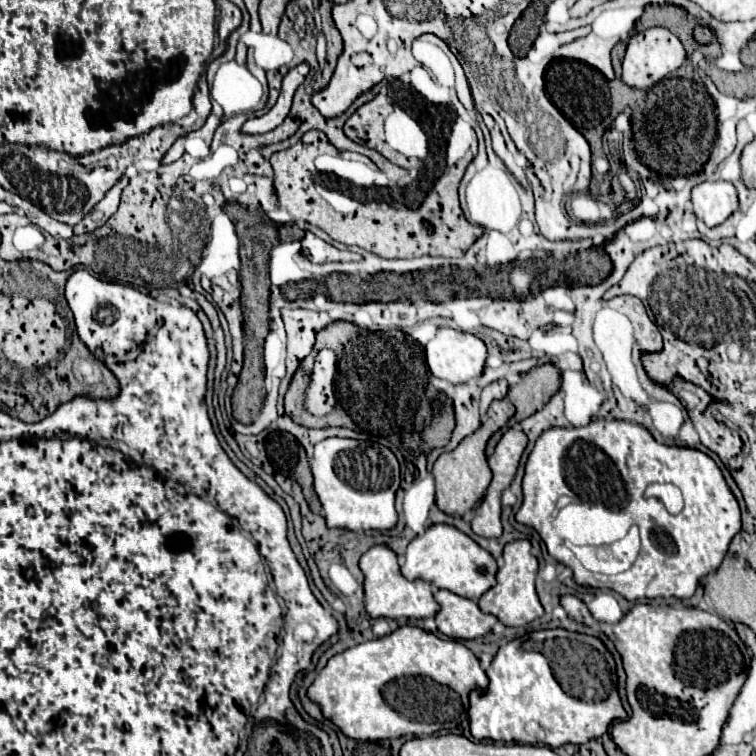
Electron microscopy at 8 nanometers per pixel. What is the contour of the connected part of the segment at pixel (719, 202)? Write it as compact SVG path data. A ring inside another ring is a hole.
M701 182L691 190L693 212L707 226L725 222L737 210L737 190L731 182Z

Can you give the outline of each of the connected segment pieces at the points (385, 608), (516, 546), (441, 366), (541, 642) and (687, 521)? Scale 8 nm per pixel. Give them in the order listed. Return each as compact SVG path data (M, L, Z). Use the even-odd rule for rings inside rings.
M381 544L381 546L369 548L361 556L359 566L365 576L365 582L363 582L365 608L371 618L395 618L397 620L397 618L429 618L437 614L439 604L435 602L431 594L431 584L425 580L411 582L403 578L403 574L399 572L397 554L389 546Z
M519 540L519 542L511 542L505 546L503 560L505 564L497 572L497 584L479 598L479 608L487 614L497 616L497 620L503 622L505 626L525 626L533 622L535 618L543 616L543 606L535 592L537 558L531 554L529 540Z
M439 328L435 338L427 342L425 356L427 356L427 366L433 376L445 378L453 384L461 384L461 382L469 382L469 380L477 378L483 372L483 364L487 358L487 346L481 338L477 338L473 334L459 332L453 328Z
M555 628L537 630L529 636L515 638L497 650L491 666L487 668L489 686L469 694L471 736L477 740L489 738L495 742L541 742L551 748L585 744L599 738L607 732L615 718L627 718L619 694L609 696L609 692L617 692L611 670L613 656L595 636ZM549 664L553 664L553 674ZM605 696L609 696L609 700L605 700ZM589 700L603 702L589 704Z
M593 420L581 428L549 428L545 430L535 448L531 450L525 476L523 476L523 504L515 514L519 524L525 524L539 532L547 552L573 570L577 584L587 584L591 588L609 588L625 596L627 600L641 598L691 598L699 578L713 572L727 548L731 538L741 530L739 504L729 490L717 464L703 452L695 448L677 448L657 442L651 432L627 420ZM653 482L675 484L685 498L685 506L677 516L671 516L659 498L645 498L645 488ZM561 496L569 496L576 502L561 509ZM633 526L641 528L641 556L635 560L629 572L619 574L599 574L585 572L585 566L575 558L575 554L565 544L567 540L575 546L609 546L623 538Z

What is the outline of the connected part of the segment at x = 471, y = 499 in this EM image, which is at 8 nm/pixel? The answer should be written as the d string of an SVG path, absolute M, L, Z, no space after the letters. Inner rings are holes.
M509 398L495 400L489 406L487 420L479 426L479 430L473 432L473 436L467 436L465 440L461 440L461 444L453 452L445 452L437 458L437 462L433 464L433 476L435 476L439 510L443 510L449 516L461 516L461 514L469 512L477 504L477 500L485 494L485 490L491 482L491 468L487 464L485 444L493 432L497 432L499 428L505 426L505 422L513 416L513 412L515 412L515 406L509 402Z

